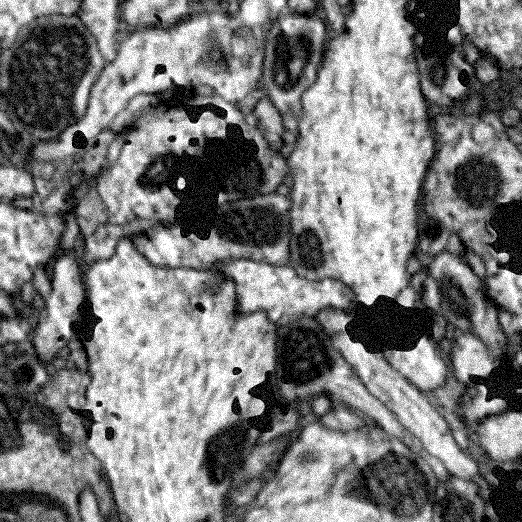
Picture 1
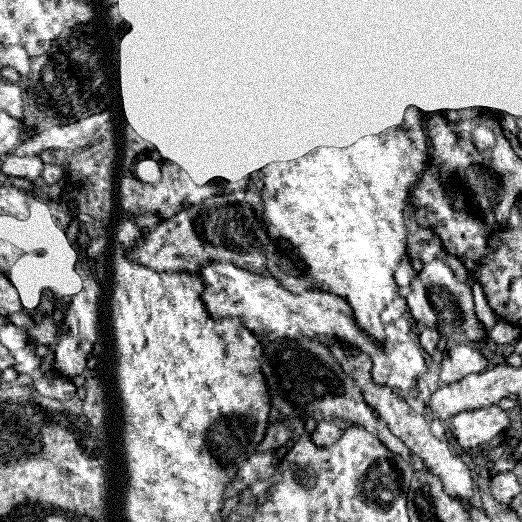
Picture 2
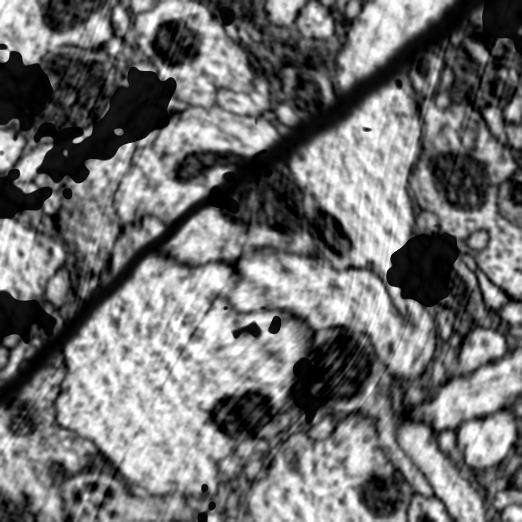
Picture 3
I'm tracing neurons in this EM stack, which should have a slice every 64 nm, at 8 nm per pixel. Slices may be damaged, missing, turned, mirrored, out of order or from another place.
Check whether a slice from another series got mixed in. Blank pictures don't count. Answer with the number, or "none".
none

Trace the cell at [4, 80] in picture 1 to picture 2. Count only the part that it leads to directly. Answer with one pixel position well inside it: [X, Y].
[76, 82]

